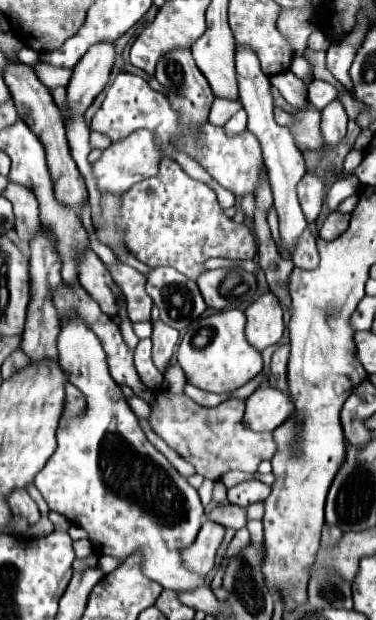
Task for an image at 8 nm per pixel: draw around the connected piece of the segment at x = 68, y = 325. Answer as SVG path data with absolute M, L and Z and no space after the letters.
M75 314L63 318L61 332L57 336L57 350L59 350L59 364L69 374L69 382L75 384L85 394L87 410L79 418L59 422L57 450L47 460L43 470L35 476L35 486L45 498L49 510L59 512L65 518L69 518L69 522L85 528L95 548L101 548L95 550L99 556L109 554L125 560L133 552L141 550L145 576L157 580L163 588L181 592L181 590L195 590L197 586L207 586L205 576L185 570L181 562L181 550L185 550L185 546L191 546L203 524L201 520L203 504L199 500L197 490L147 440L143 428L139 426L137 416L125 402L119 384L109 374L107 356L101 348L99 338Z

